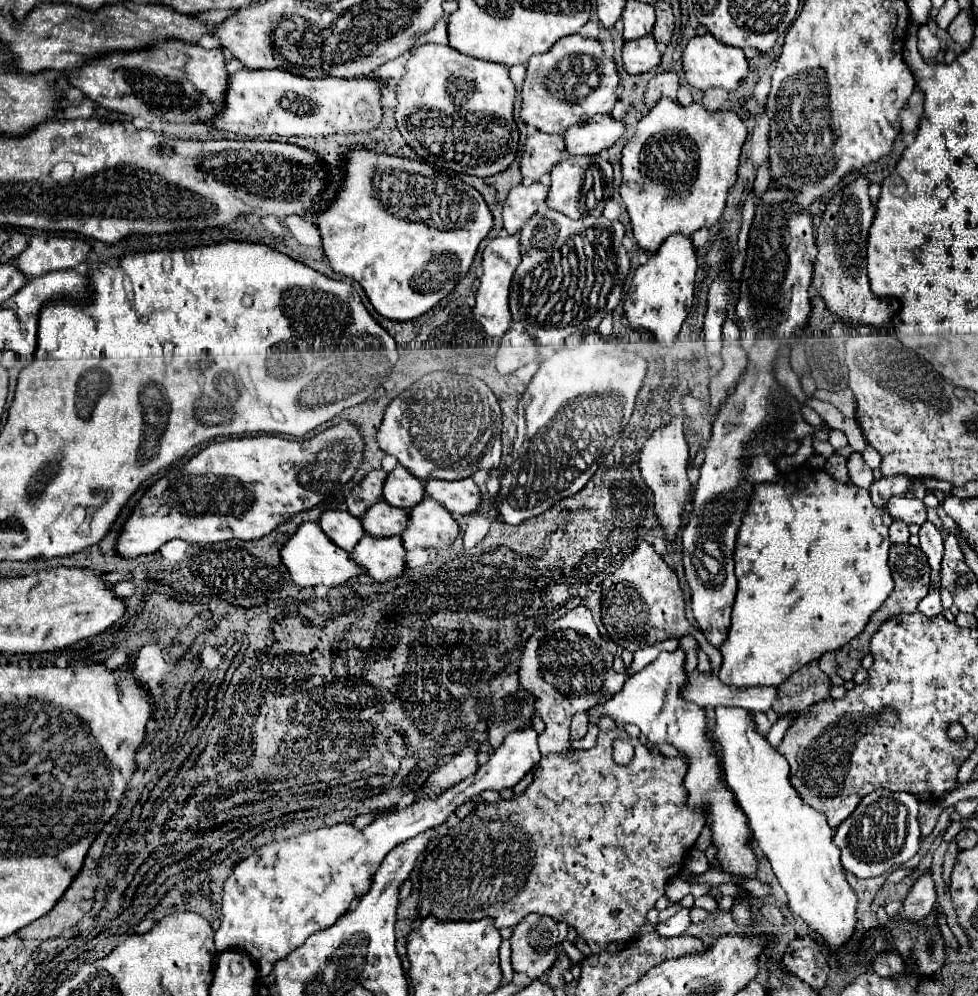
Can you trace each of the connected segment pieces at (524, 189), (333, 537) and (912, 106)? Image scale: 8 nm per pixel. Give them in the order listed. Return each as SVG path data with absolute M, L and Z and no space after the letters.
M533 182L531 186L513 186L503 204L503 228L509 234L519 232L521 226L545 204L547 192L549 186L541 182Z
M327 510L327 512L323 512L321 520L319 520L319 526L329 536L329 540L335 542L343 550L353 550L355 544L365 534L359 518L351 516L345 510Z
M915 88L909 102L905 102L905 106L899 114L901 132L915 132L919 126L921 114L923 114L923 92L919 88Z

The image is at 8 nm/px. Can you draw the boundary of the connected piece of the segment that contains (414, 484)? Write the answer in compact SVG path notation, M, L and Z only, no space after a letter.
M401 464L395 466L387 474L387 480L383 484L383 500L395 508L411 508L419 504L425 496L423 482L415 478L409 470L405 470Z

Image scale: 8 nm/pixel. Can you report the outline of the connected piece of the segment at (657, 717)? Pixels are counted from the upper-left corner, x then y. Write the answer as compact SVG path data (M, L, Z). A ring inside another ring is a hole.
M681 648L675 652L661 652L641 672L629 676L623 688L611 700L607 700L601 706L593 706L587 714L591 724L597 724L601 716L611 716L615 722L623 722L623 724L635 724L641 728L641 732L649 738L653 746L659 746L661 742L669 742L671 746L675 746L685 754L685 758L691 762L689 772L685 776L689 806L701 808L705 812L707 824L711 826L713 832L713 844L717 848L717 860L721 870L751 880L755 878L755 870L759 864L751 846L751 830L747 828L745 814L737 808L733 792L725 786L725 782L719 776L719 764L713 754L713 740L707 738L705 710L691 702L685 702L679 696L679 690L687 680L683 662L685 662L685 652Z

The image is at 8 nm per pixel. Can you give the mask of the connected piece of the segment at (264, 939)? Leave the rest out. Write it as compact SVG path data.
M533 728L515 730L505 736L503 744L477 774L455 784L439 798L419 800L395 812L379 812L363 830L343 822L257 848L235 866L223 884L221 928L215 932L217 952L245 952L257 964L259 974L267 976L277 960L303 946L307 936L331 928L355 898L363 898L369 892L377 868L399 842L443 824L459 804L479 798L483 790L515 788L535 768L539 758L537 732Z

